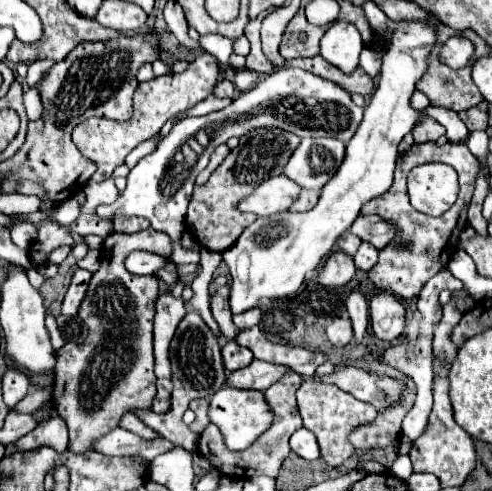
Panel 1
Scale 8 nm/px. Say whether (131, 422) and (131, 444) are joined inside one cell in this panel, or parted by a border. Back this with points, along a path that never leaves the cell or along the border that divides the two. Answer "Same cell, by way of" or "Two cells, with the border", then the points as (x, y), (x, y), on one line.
Two cells, with the border (120, 426), (143, 439), (155, 440), (160, 436)

